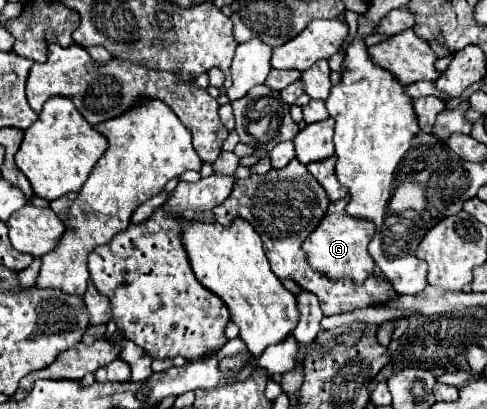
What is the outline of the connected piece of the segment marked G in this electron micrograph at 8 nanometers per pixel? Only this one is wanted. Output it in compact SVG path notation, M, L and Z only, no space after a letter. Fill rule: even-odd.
M349 195L331 203L319 227L305 239L303 249L307 253L307 261L313 269L323 273L329 279L345 279L351 277L357 285L365 281L365 277L373 275L375 261L367 251L371 237L375 235L375 225L367 219L349 217L345 213L345 205L349 203Z

